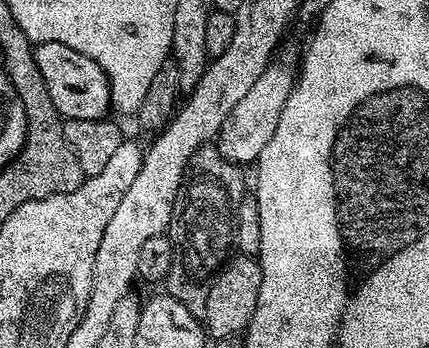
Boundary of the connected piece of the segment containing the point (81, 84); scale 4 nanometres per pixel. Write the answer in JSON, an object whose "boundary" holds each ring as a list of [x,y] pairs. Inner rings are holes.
{"boundary":[[[40,41],[34,46],[37,71],[41,71],[41,79],[45,79],[45,87],[49,87],[49,99],[53,99],[53,107],[57,107],[60,117],[73,119],[104,120],[107,112],[112,112],[111,84],[105,71],[93,59],[81,55],[81,51],[73,51],[73,47],[65,47],[65,43]]]}

